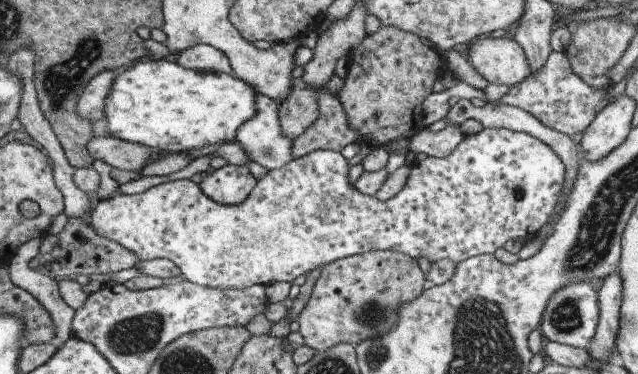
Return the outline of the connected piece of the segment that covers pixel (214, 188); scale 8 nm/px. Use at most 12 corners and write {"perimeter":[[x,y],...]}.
{"perimeter":[[225,165],[202,178],[201,192],[238,205],[255,186],[246,165]]}

